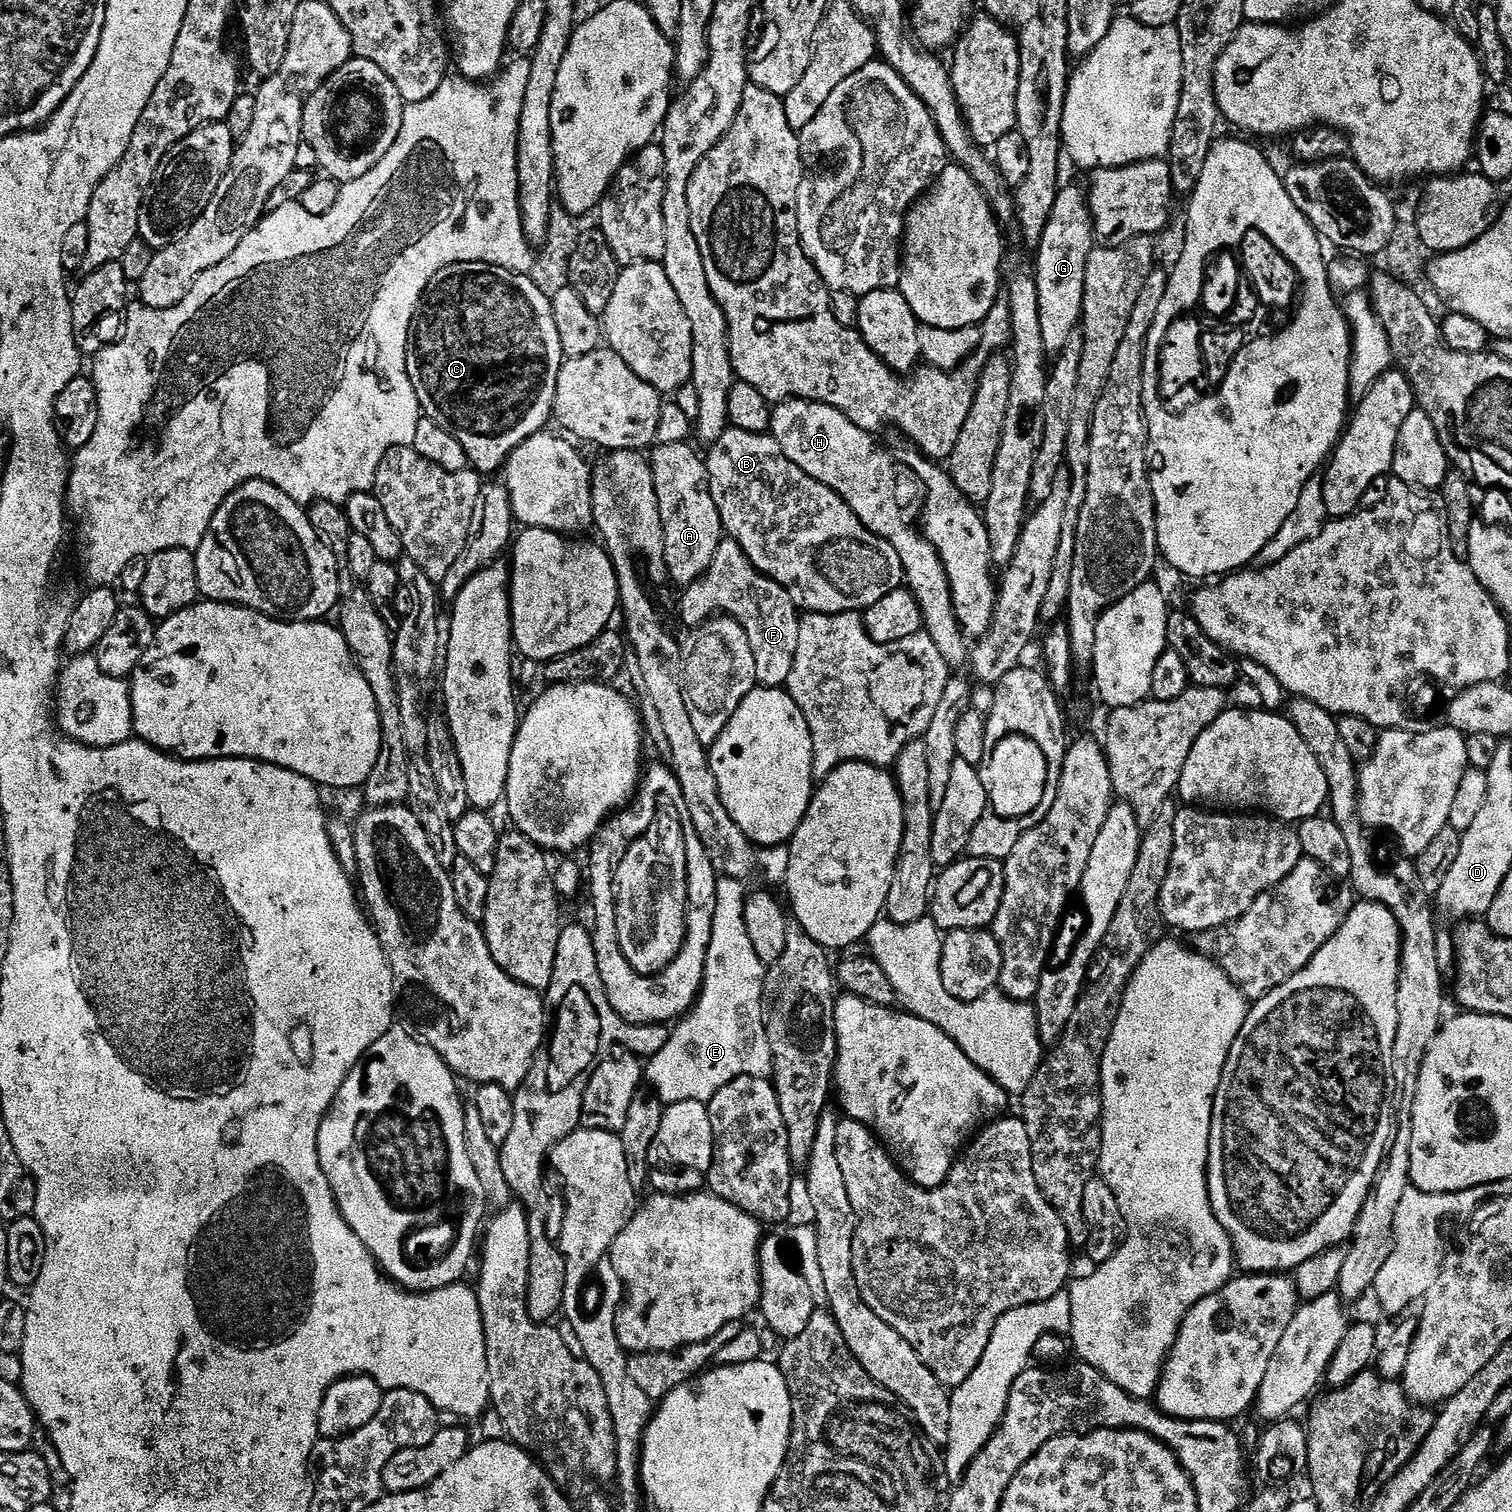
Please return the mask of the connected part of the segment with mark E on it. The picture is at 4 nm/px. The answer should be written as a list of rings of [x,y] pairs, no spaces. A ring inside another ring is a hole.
[[[729,876],[719,877],[718,906],[714,910],[714,934],[710,934],[710,946],[706,954],[704,984],[700,988],[700,994],[696,997],[692,1011],[669,1031],[666,1046],[662,1046],[662,1050],[658,1050],[658,1054],[654,1054],[647,1061],[647,1083],[652,1083],[651,1091],[664,1106],[682,1102],[707,1104],[714,1098],[714,1094],[718,1094],[718,1090],[722,1090],[722,1086],[738,1078],[743,1076],[768,1078],[772,1075],[770,1042],[764,1033],[762,1018],[765,969],[761,965],[758,954],[754,954],[750,936],[746,934],[744,888],[746,884],[743,880],[735,880]]]

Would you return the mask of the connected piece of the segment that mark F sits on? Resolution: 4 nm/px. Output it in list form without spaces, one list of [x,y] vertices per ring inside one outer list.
[[[731,538],[721,540],[718,546],[718,554],[714,554],[714,562],[706,570],[706,574],[687,585],[683,589],[684,597],[680,600],[680,620],[685,624],[685,629],[699,628],[707,620],[713,619],[717,614],[732,617],[737,620],[746,632],[746,638],[750,642],[750,650],[754,652],[756,663],[757,681],[765,688],[779,688],[787,685],[790,678],[790,670],[794,666],[794,654],[798,650],[798,630],[802,619],[796,603],[790,598],[790,594],[778,582],[774,582],[769,576],[763,576],[750,562],[750,558],[742,550],[739,543]]]

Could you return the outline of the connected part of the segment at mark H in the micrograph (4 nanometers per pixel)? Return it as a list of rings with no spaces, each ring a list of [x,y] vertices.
[[[799,398],[777,403],[772,408],[770,434],[778,442],[782,454],[786,454],[794,466],[798,466],[810,478],[822,482],[822,486],[834,490],[874,535],[890,542],[890,546],[898,550],[906,587],[918,602],[924,619],[923,631],[934,642],[934,646],[938,646],[938,654],[942,654],[949,669],[956,670],[963,664],[965,667],[970,660],[970,644],[956,617],[946,572],[923,531],[908,525],[900,509],[900,500],[896,497],[897,465],[889,453],[888,457],[876,445],[877,437],[854,426],[854,422],[850,422],[850,418],[846,418],[846,414],[834,406]]]

